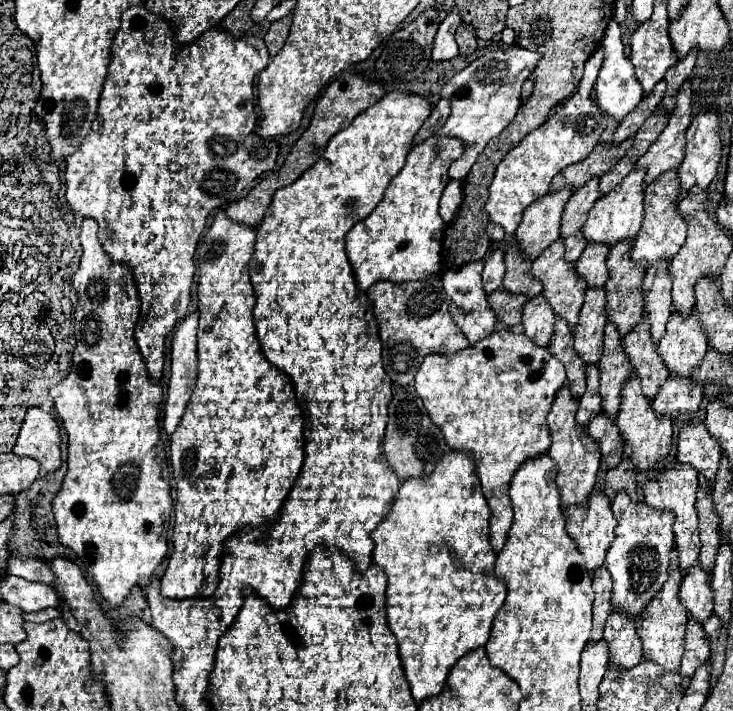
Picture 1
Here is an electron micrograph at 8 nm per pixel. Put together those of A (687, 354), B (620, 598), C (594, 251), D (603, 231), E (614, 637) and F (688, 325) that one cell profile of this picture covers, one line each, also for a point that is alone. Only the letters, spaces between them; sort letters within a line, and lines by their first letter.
A F
B
C
D
E

